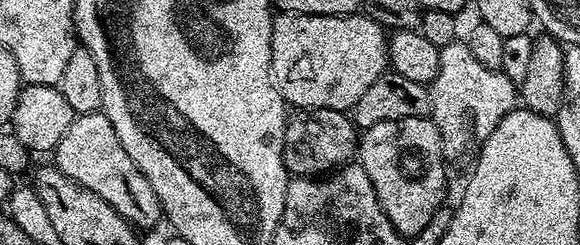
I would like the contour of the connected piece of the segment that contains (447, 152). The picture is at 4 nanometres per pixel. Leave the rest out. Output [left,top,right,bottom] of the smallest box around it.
[430,41,518,160]

